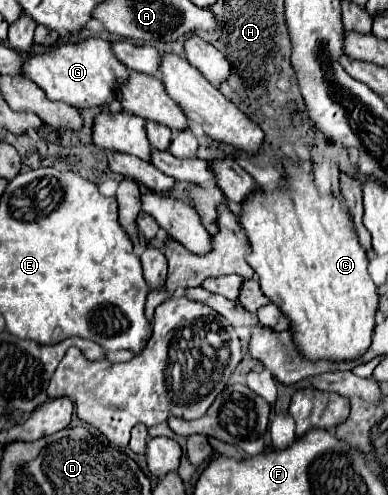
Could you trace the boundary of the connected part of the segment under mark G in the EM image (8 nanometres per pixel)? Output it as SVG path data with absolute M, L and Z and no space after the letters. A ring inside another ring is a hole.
M87 38L75 44L53 46L43 54L29 54L23 60L21 72L39 88L43 88L47 98L63 100L79 110L91 106L109 106L115 98L115 86L119 86L127 78L127 66L123 66L111 54L109 42L101 38Z

